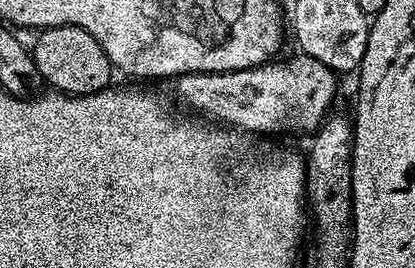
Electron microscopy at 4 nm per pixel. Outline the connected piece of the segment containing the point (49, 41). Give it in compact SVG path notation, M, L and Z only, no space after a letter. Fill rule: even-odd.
M49 26L39 31L35 38L36 43L30 46L32 59L34 64L38 64L41 79L47 85L49 82L53 91L71 95L93 94L105 89L113 81L114 68L90 32L77 26Z

